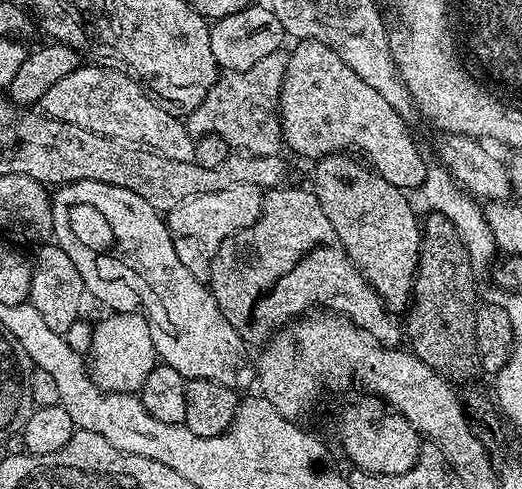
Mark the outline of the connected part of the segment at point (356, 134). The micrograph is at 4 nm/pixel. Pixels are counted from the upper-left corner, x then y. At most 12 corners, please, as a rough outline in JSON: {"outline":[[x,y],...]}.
{"outline":[[325,44],[287,56],[286,149],[355,152],[404,192],[429,163],[398,115]]}

